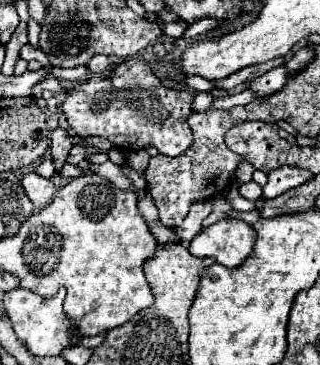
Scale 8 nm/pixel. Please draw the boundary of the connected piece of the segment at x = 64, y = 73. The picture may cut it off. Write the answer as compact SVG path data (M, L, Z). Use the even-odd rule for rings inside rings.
M53 67L49 73L55 75L57 79L67 79L67 81L85 81L89 77L89 69L87 67L75 67L75 69Z

